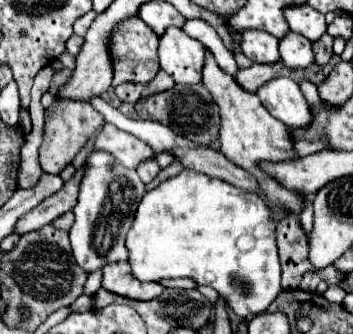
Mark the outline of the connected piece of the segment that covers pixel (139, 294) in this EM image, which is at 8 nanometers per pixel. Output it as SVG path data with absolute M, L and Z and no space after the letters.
M129 262L107 264L103 268L103 288L133 300L153 300L163 294L163 286L157 282L139 282L131 272Z

